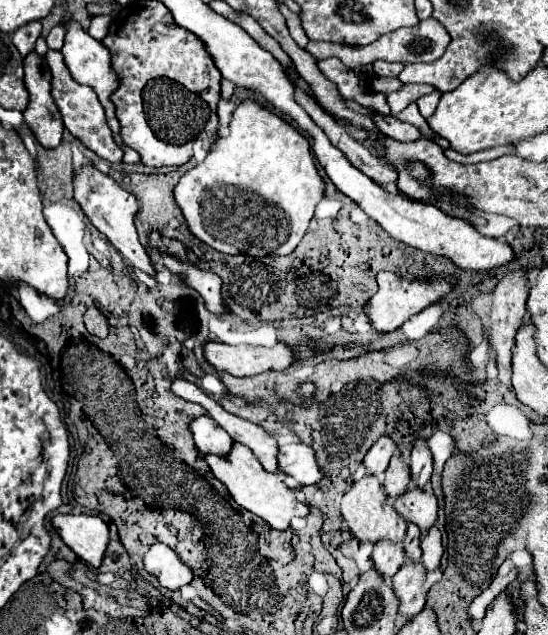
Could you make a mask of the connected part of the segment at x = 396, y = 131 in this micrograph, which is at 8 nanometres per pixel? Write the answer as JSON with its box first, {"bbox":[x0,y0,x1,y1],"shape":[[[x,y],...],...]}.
{"bbox":[373,113,421,141],"shape":[[[375,113],[373,117],[375,125],[389,137],[397,139],[397,141],[417,141],[421,137],[419,129],[411,123],[403,123],[399,119],[395,119],[393,115],[381,115],[381,113]]]}

